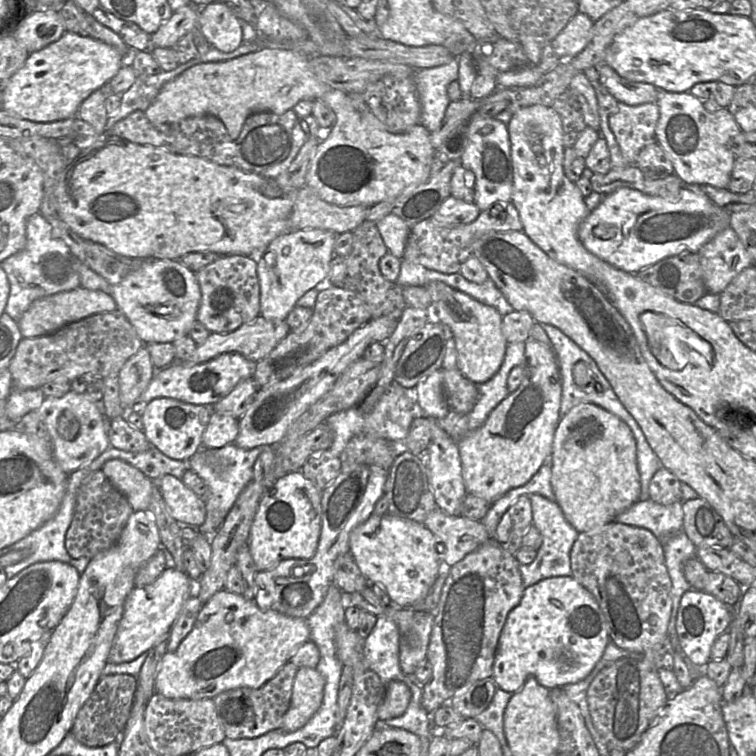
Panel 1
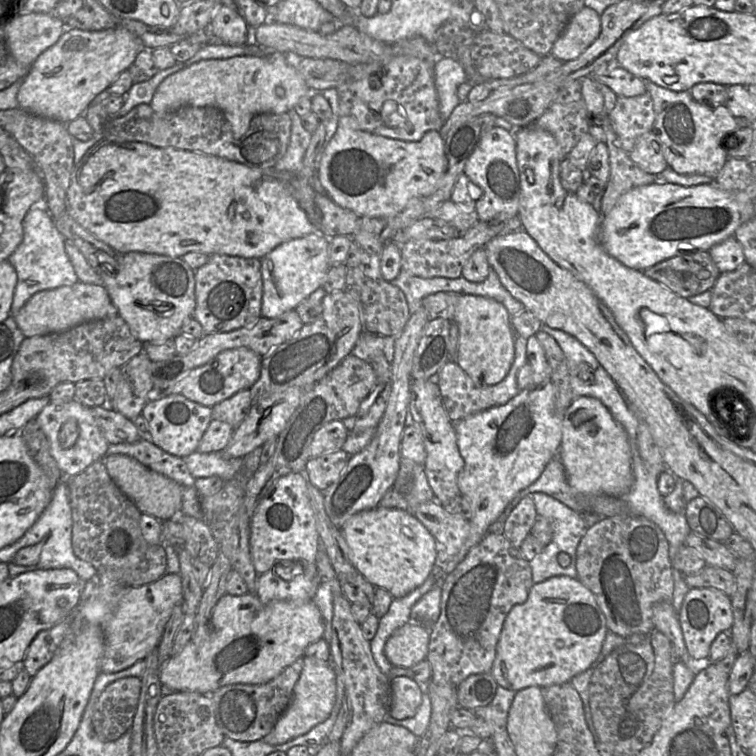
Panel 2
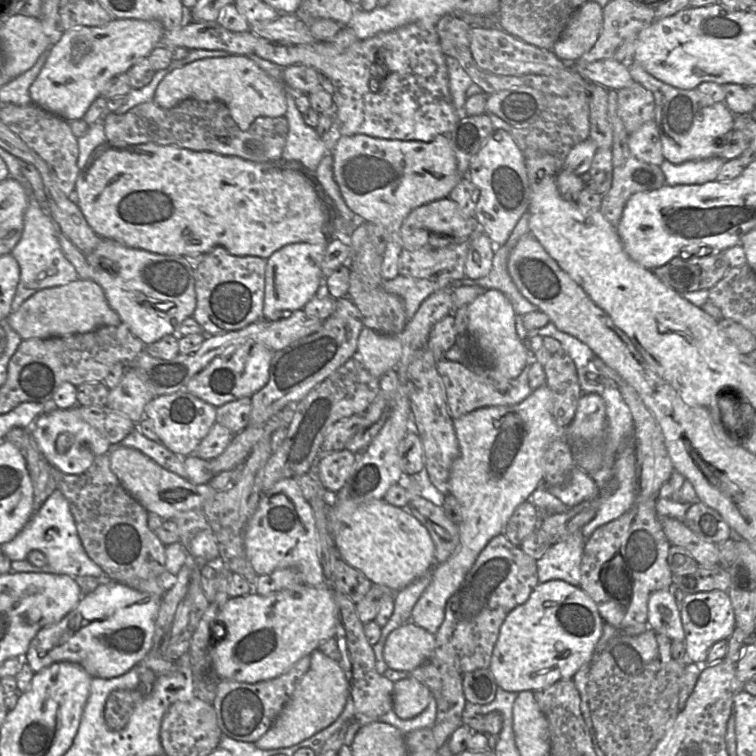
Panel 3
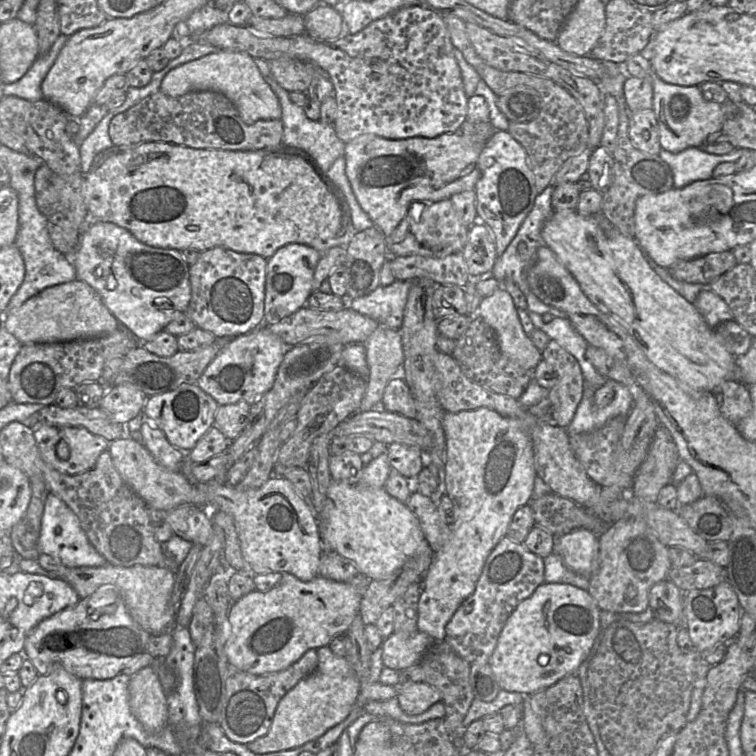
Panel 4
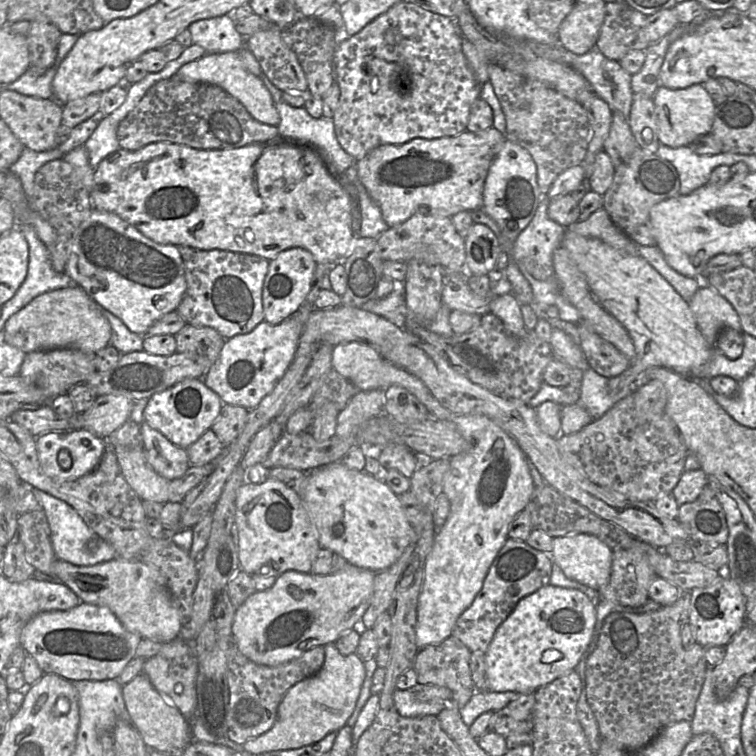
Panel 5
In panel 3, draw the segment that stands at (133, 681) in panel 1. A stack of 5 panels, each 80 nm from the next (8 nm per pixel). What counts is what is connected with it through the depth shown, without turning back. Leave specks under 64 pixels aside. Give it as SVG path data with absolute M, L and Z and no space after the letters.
M140 680L137 689L112 692L107 698L104 710L104 717L108 727L115 731L122 730L128 724L136 706L144 697Z

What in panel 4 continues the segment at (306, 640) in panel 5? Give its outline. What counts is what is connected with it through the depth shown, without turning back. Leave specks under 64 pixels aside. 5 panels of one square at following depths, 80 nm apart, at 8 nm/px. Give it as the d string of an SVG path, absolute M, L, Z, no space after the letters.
M282 573L280 582L271 590L254 590L232 603L228 613L231 633L224 647L228 663L255 675L282 671L308 650L328 646L336 635L346 632L359 613L361 598L362 595L347 583L321 576L311 581L301 581L291 573Z

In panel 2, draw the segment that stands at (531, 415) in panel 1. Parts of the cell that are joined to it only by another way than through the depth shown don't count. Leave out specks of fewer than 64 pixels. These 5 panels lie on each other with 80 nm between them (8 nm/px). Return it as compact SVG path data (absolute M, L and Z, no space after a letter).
M535 335L527 339L527 364L533 370L529 385L504 405L493 406L470 415L454 423L457 445L464 466L458 475L459 492L471 507L470 532L467 540L456 556L447 563L441 563L445 569L444 576L450 573L465 557L469 550L478 544L488 533L489 526L503 513L512 499L523 489L534 483L550 460L559 452L562 439L562 417L555 409L555 392L551 380L551 368L545 351Z

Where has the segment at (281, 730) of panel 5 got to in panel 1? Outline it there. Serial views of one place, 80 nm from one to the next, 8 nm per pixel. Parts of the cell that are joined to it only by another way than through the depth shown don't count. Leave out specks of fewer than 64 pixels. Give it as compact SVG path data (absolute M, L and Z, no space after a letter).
M300 667L294 678L290 707L280 729L294 732L302 728L322 704L325 680L315 669Z

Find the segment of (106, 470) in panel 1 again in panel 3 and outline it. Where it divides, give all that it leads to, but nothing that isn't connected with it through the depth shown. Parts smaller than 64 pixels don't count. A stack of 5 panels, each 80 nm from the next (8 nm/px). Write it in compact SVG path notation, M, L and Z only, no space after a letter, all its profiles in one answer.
M113 446L109 452L109 458L111 471L122 487L148 512L159 515L163 520L172 520L179 513L201 509L204 503L218 492L208 483L192 484L188 479L164 469L135 448Z

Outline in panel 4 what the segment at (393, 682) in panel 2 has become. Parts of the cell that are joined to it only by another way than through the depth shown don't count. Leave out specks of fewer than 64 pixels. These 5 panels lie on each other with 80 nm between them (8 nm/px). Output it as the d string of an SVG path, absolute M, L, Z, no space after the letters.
M406 682L393 687L400 708L408 715L419 715L441 701L441 693L424 682Z

